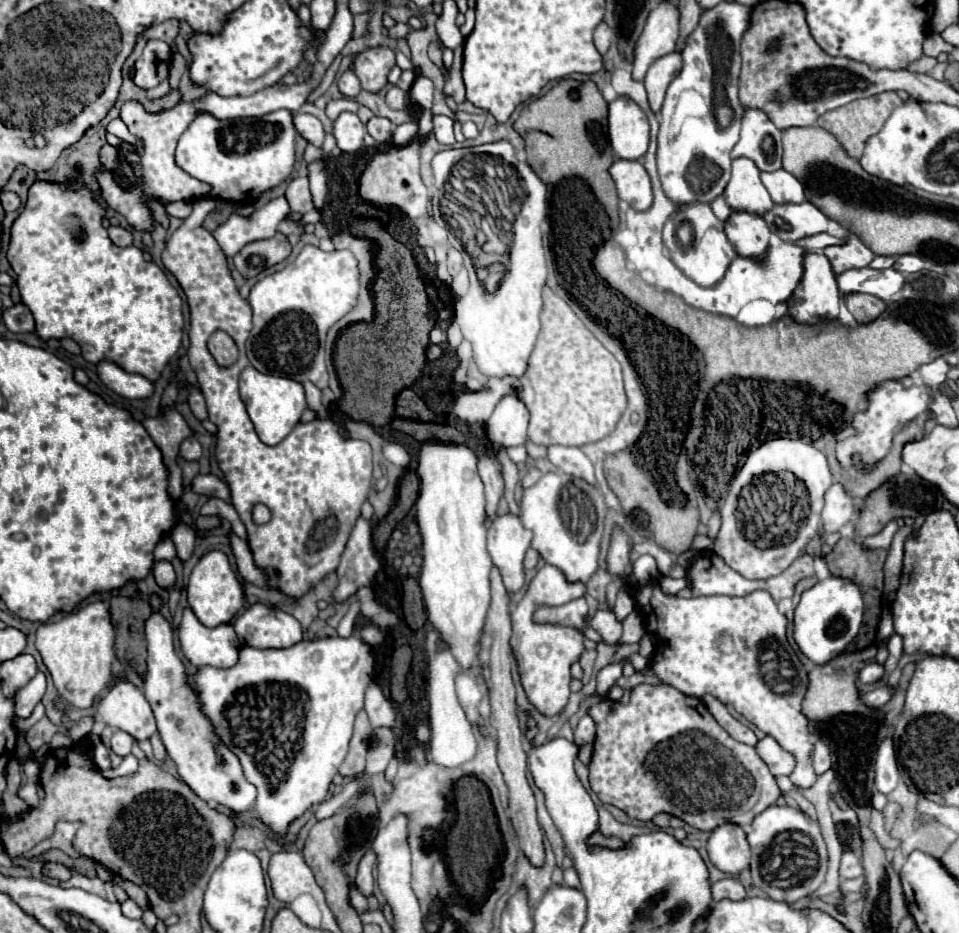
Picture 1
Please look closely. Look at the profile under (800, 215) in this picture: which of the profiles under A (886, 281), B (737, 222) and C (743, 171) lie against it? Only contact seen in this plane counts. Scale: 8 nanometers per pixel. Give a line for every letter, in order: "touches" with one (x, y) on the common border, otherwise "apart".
A: apart
B: touches (768, 227)
C: touches (768, 211)

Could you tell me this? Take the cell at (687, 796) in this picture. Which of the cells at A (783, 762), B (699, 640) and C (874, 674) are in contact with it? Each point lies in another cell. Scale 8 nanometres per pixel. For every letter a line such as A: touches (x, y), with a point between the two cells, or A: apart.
A: touches (765, 762)
B: touches (680, 691)
C: apart

